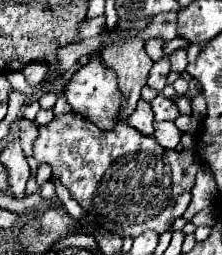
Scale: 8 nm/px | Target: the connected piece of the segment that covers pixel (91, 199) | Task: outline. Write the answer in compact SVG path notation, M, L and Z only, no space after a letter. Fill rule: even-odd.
M74 112L58 116L48 126L38 128L32 156L52 166L52 172L70 190L72 198L98 220L98 226L122 238L136 238L146 230L154 230L158 234L170 230L172 222L180 218L190 204L190 190L194 186L194 178L200 166L194 150L160 150L158 142L152 136L138 134L138 130L130 128L124 122L116 124L112 130L100 130L98 126L80 118L80 114Z

